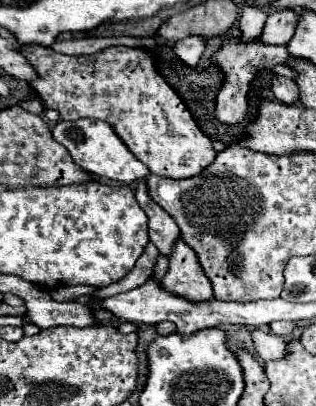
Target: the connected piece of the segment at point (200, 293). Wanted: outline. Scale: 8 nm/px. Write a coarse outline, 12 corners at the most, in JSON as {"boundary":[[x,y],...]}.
{"boundary":[[181,239],[161,287],[193,303],[213,299],[211,283]]}

